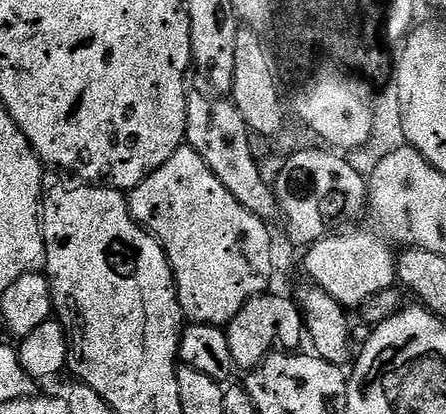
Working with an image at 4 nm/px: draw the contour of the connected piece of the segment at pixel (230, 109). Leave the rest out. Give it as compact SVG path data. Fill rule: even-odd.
M207 93L187 94L187 136L186 144L205 159L205 163L225 183L229 195L237 199L253 215L264 219L276 216L275 190L265 178L259 174L261 165L253 159L249 151L249 139L251 133L248 130L245 119L241 119L241 111L235 106L234 101L223 95Z

